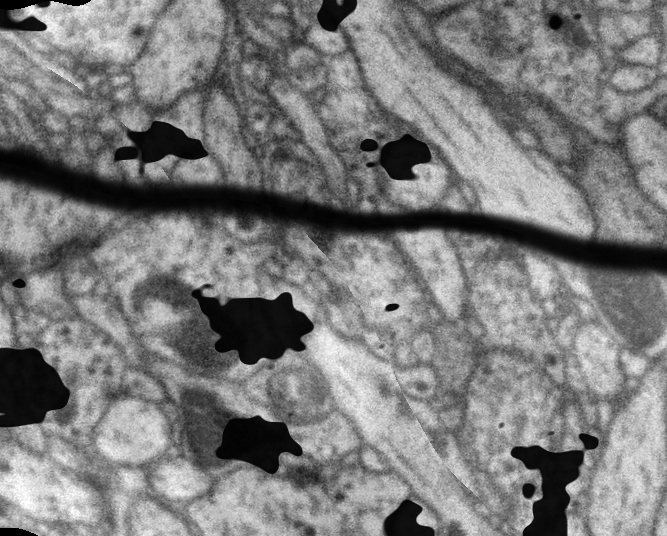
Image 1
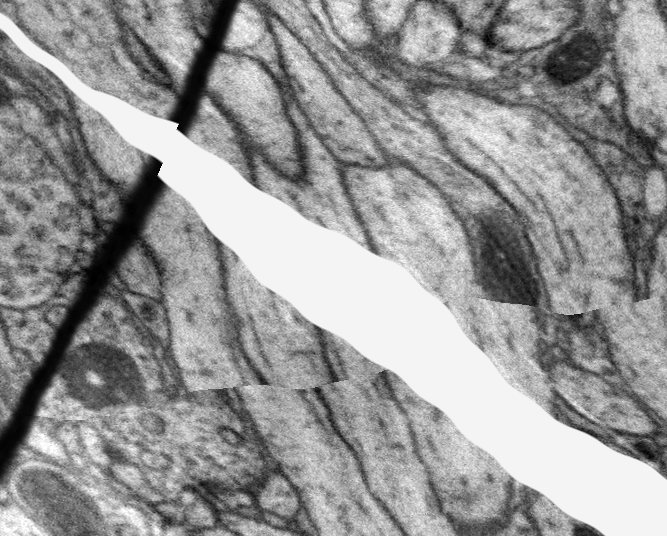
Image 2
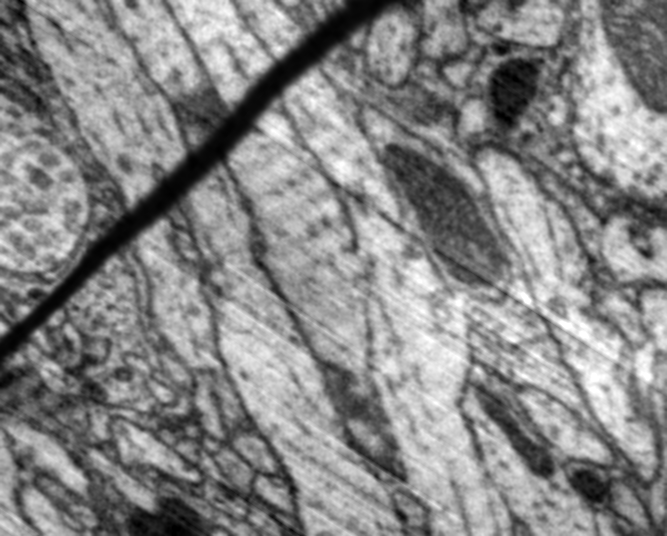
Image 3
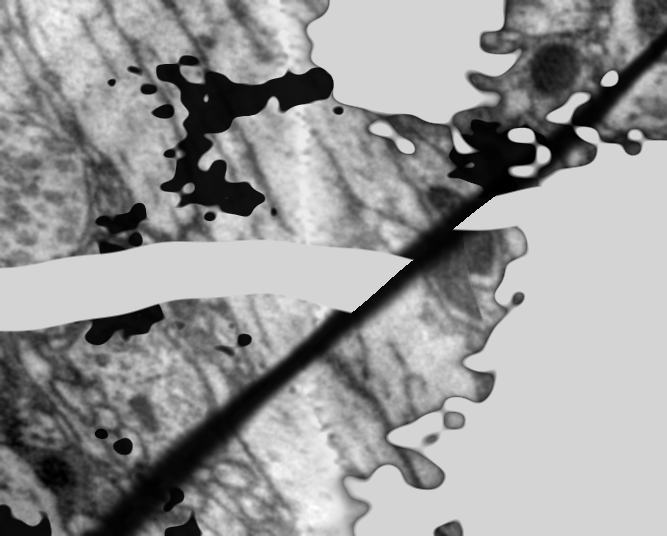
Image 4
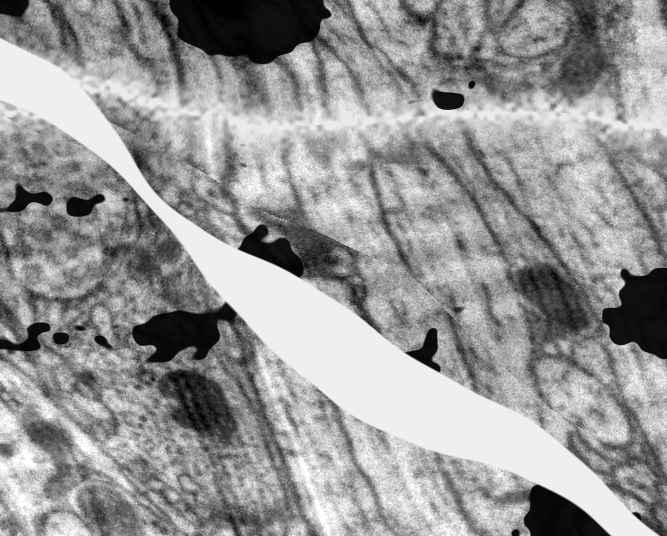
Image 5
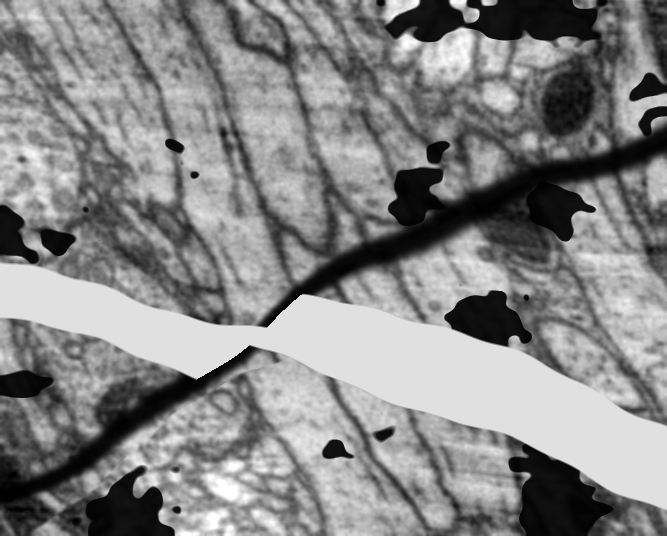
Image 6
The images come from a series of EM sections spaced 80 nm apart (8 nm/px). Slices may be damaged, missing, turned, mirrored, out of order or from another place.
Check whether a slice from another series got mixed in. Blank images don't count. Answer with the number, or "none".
1

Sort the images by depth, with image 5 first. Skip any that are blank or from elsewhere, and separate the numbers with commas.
5, 2, 6, 4, 3

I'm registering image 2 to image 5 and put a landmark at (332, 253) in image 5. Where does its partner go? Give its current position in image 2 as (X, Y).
(219, 283)

